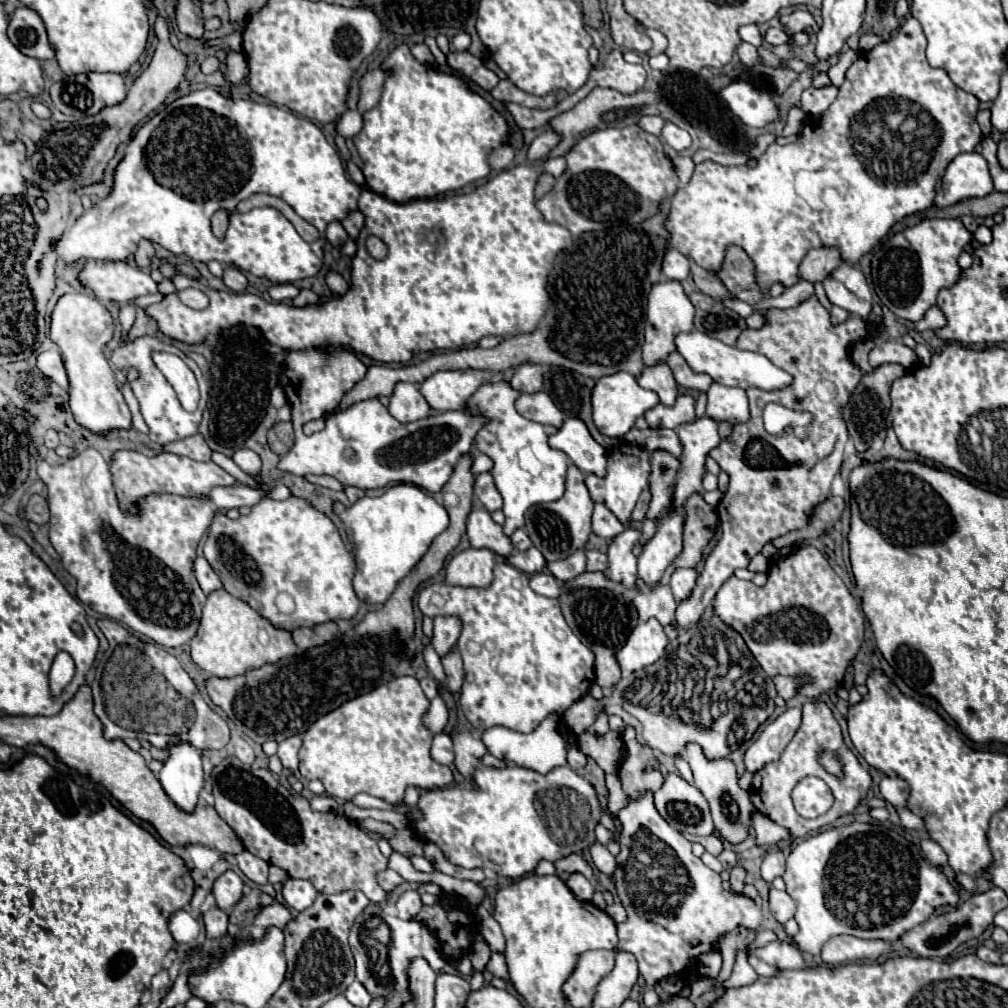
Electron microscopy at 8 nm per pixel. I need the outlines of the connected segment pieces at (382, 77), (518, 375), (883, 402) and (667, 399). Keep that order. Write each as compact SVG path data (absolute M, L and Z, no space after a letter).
M374 69L374 71L368 71L362 81L360 81L360 101L358 101L358 111L364 113L372 107L378 105L380 101L380 95L382 95L382 87L384 87L384 81L388 79L392 71L382 71L382 69Z
M522 363L514 371L514 377L512 377L510 385L518 393L538 393L538 391L542 391L544 387L542 387L542 371L540 371L540 365Z
M890 363L882 365L876 371L864 375L860 385L852 393L848 405L844 407L844 419L848 425L850 439L854 441L854 447L858 453L864 453L870 447L872 437L876 437L880 431L886 429L884 423L888 423L888 415L890 415L890 387L896 379L904 375L906 375L906 369L902 365L890 365Z
M654 365L644 367L642 375L638 377L638 385L644 389L654 391L660 397L660 403L670 407L676 403L678 397L678 383L668 365Z

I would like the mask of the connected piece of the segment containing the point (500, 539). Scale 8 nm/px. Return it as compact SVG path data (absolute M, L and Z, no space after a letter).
M480 507L470 513L468 517L468 539L472 547L478 549L490 549L492 553L500 555L500 557L510 557L510 553L514 551L510 537L506 537L502 533L502 527L498 523L492 521L490 513Z

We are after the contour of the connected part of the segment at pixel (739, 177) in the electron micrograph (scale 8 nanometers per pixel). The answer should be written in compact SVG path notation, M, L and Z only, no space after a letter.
M913 17L906 19L905 23L900 27L898 34L891 35L887 40L876 45L872 51L862 53L852 63L852 67L846 71L846 79L844 79L844 83L842 83L842 87L838 91L836 101L824 113L810 117L810 121L802 127L796 143L790 143L790 145L772 143L766 149L766 153L758 159L756 167L748 167L748 165L724 167L724 165L718 165L714 161L706 161L706 163L696 165L694 175L688 181L688 185L682 187L670 199L670 209L668 209L670 211L670 233L672 233L672 241L670 243L674 245L674 249L678 249L686 257L692 257L702 269L712 271L712 273L720 273L722 271L722 257L726 253L726 247L728 245L738 245L754 261L756 285L758 285L760 293L766 295L772 283L782 283L784 287L792 287L798 281L798 265L804 259L804 255L808 253L808 249L836 247L840 251L842 261L846 261L850 265L856 265L868 251L872 251L880 243L882 237L888 235L888 231L892 229L894 223L902 221L906 215L912 215L912 213L918 213L918 211L926 211L928 207L932 207L934 195L936 195L936 187L938 187L938 183L940 183L948 163L956 155L960 155L960 153L972 153L976 149L976 145L982 141L982 131L980 131L980 127L976 123L976 111L978 111L978 103L980 101L974 95L970 95L970 93L962 91L960 87L956 87L950 81L950 77L946 75L946 71L932 69L926 63L926 46L927 40L919 21Z

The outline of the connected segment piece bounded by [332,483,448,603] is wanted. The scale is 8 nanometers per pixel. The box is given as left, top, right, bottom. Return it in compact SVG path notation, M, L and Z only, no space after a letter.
M408 483L392 485L376 497L362 497L348 507L334 501L332 509L344 523L356 559L354 593L366 603L384 603L396 589L398 581L422 559L434 537L448 527L446 509L420 487Z

